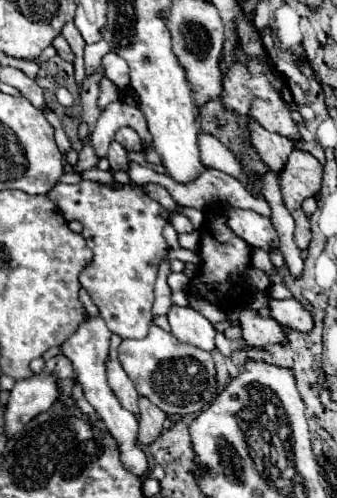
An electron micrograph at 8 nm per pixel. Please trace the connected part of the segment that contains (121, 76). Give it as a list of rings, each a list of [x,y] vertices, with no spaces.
[[[109,51],[103,59],[101,59],[101,67],[107,75],[107,79],[111,79],[117,87],[127,87],[129,85],[129,67],[123,61],[123,57],[119,57],[117,53]]]

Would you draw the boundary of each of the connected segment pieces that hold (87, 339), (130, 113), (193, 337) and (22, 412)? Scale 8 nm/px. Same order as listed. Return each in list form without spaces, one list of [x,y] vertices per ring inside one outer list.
[[[85,313],[85,319],[81,321],[79,329],[61,345],[61,349],[63,349],[63,355],[73,365],[75,377],[77,377],[79,385],[83,387],[85,399],[97,409],[105,427],[109,429],[109,433],[119,443],[123,465],[131,473],[135,473],[137,477],[145,477],[149,473],[149,465],[147,465],[145,453],[135,445],[135,441],[137,441],[137,419],[131,411],[127,411],[127,409],[123,409],[123,405],[119,405],[119,399],[115,397],[115,393],[111,393],[111,387],[109,387],[107,377],[105,377],[105,359],[109,353],[109,339],[111,339],[111,331],[107,329],[105,321],[101,317],[93,317],[89,313]]]
[[[115,101],[105,111],[101,111],[97,119],[97,127],[89,137],[89,143],[95,149],[95,153],[99,153],[99,157],[107,155],[107,147],[113,141],[115,131],[125,125],[139,133],[142,147],[151,145],[151,133],[147,131],[147,123],[145,123],[141,109],[127,105],[125,101]]]
[[[171,305],[169,313],[167,313],[167,319],[169,319],[169,325],[171,325],[171,333],[179,341],[191,343],[191,345],[201,347],[205,351],[215,349],[215,339],[213,339],[215,337],[215,329],[195,309]]]
[[[33,375],[15,383],[5,413],[3,429],[7,429],[7,439],[13,439],[33,417],[47,411],[59,397],[57,379],[49,375]]]

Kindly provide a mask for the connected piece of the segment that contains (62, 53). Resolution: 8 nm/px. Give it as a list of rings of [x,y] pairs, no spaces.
[[[57,35],[57,37],[55,37],[53,47],[55,47],[55,51],[57,51],[57,55],[59,55],[61,59],[65,59],[65,61],[73,61],[73,53],[71,53],[71,49],[69,49],[67,41],[65,41],[61,35]]]

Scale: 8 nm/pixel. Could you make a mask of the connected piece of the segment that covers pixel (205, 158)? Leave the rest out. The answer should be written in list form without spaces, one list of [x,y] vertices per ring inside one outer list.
[[[199,133],[199,151],[201,163],[205,167],[213,167],[213,169],[219,169],[223,173],[229,173],[229,175],[237,177],[239,181],[249,179],[243,171],[241,161],[229,149],[225,149],[213,135]]]

